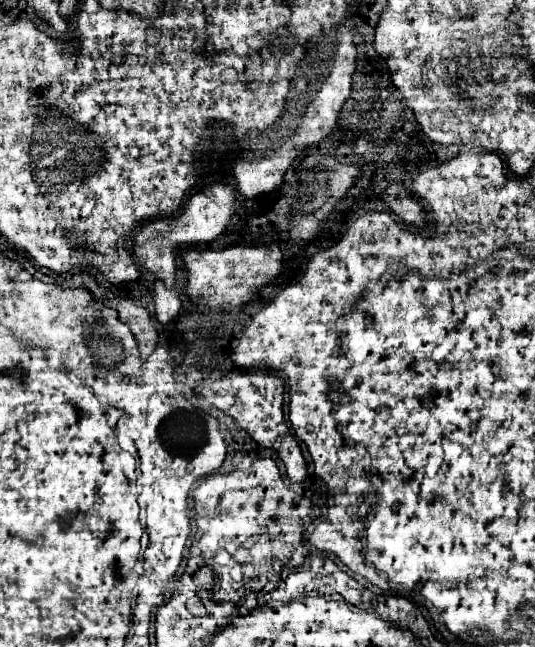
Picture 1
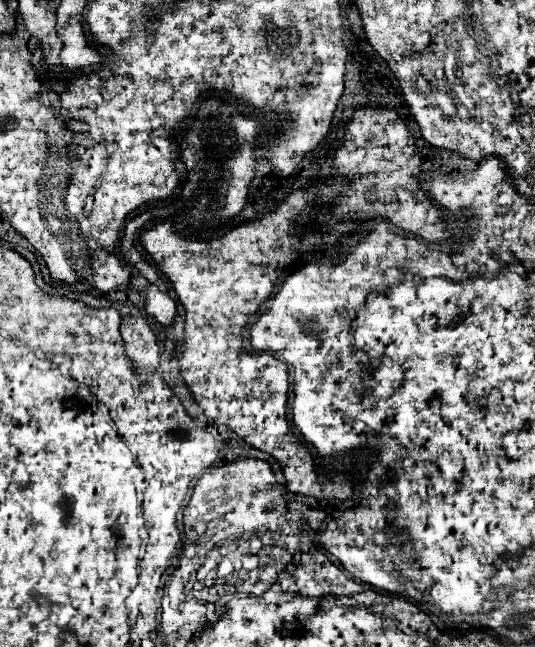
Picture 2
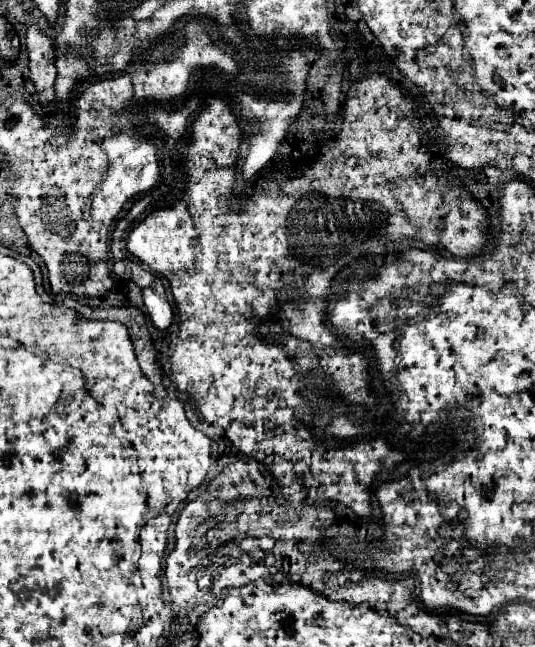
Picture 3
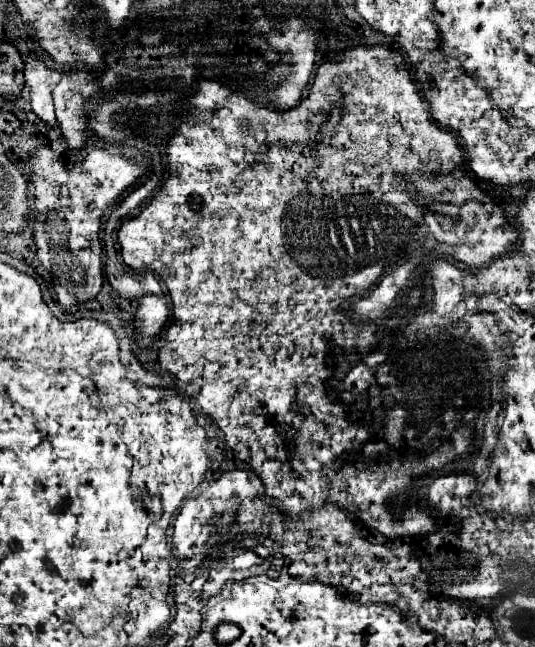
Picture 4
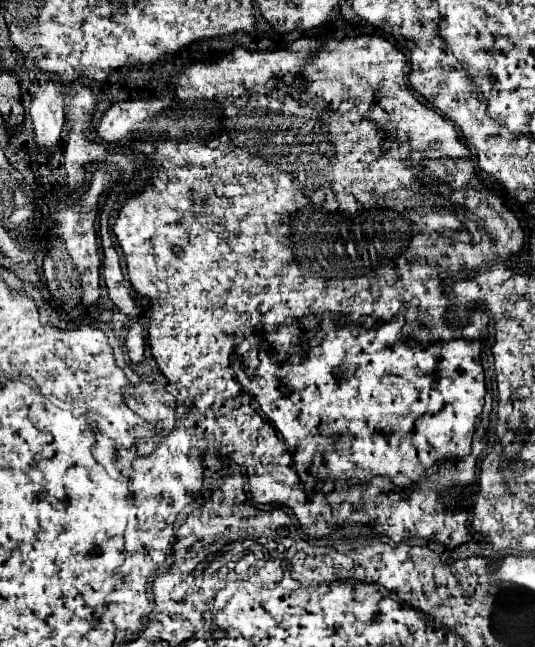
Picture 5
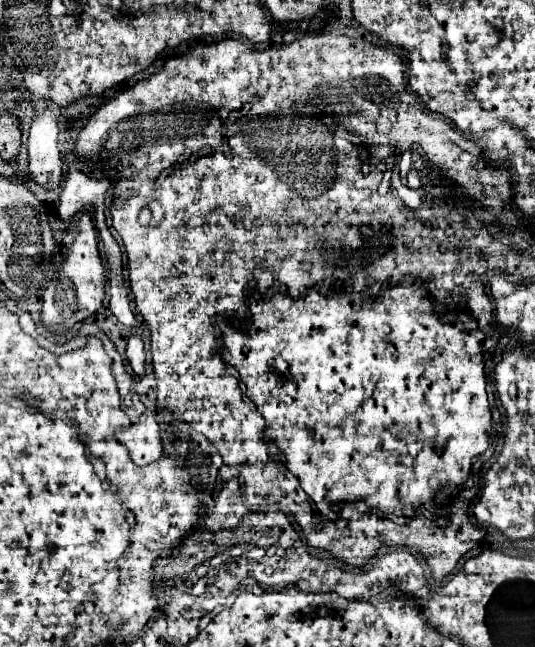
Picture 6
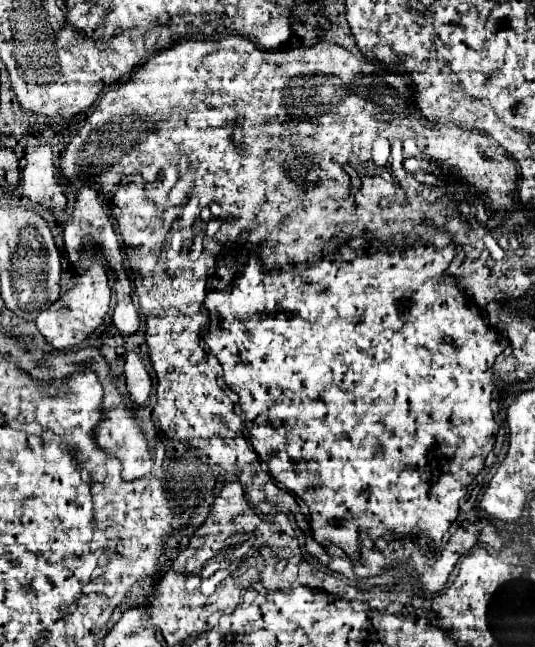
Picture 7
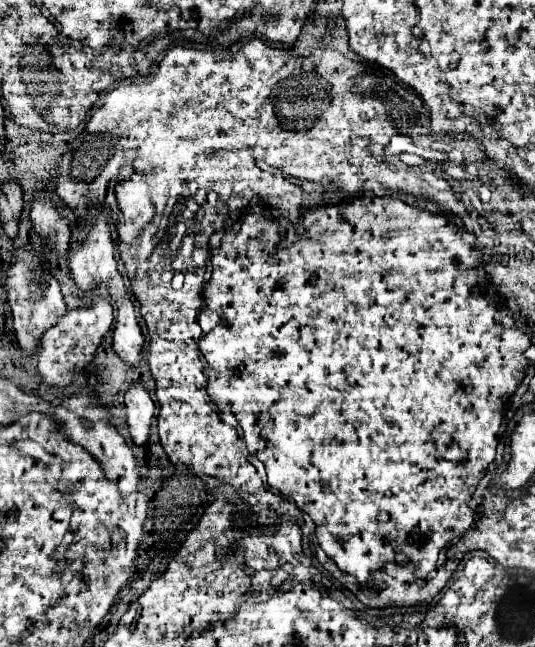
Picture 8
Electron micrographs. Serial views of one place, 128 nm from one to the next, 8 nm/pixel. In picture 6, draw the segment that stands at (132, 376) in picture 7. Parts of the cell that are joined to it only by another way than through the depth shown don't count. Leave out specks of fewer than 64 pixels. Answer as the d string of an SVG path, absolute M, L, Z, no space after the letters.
M130 336L128 338L128 348L126 348L126 358L132 370L142 376L144 374L144 342L140 336Z

